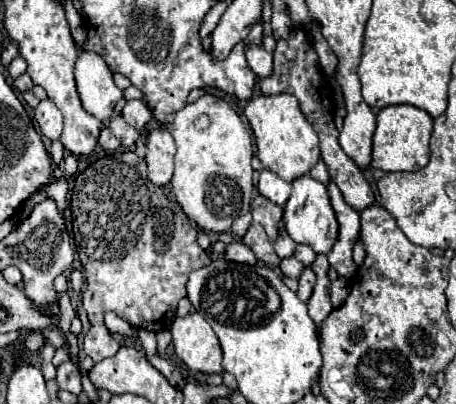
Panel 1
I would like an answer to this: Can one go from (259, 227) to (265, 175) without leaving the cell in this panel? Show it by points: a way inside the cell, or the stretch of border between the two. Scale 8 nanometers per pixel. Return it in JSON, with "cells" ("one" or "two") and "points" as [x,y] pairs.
{"cells":"two","points":[[257,193],[260,193],[262,196],[264,196],[264,198],[271,200],[272,202],[274,202],[274,204],[279,204],[280,206],[284,207]]}

